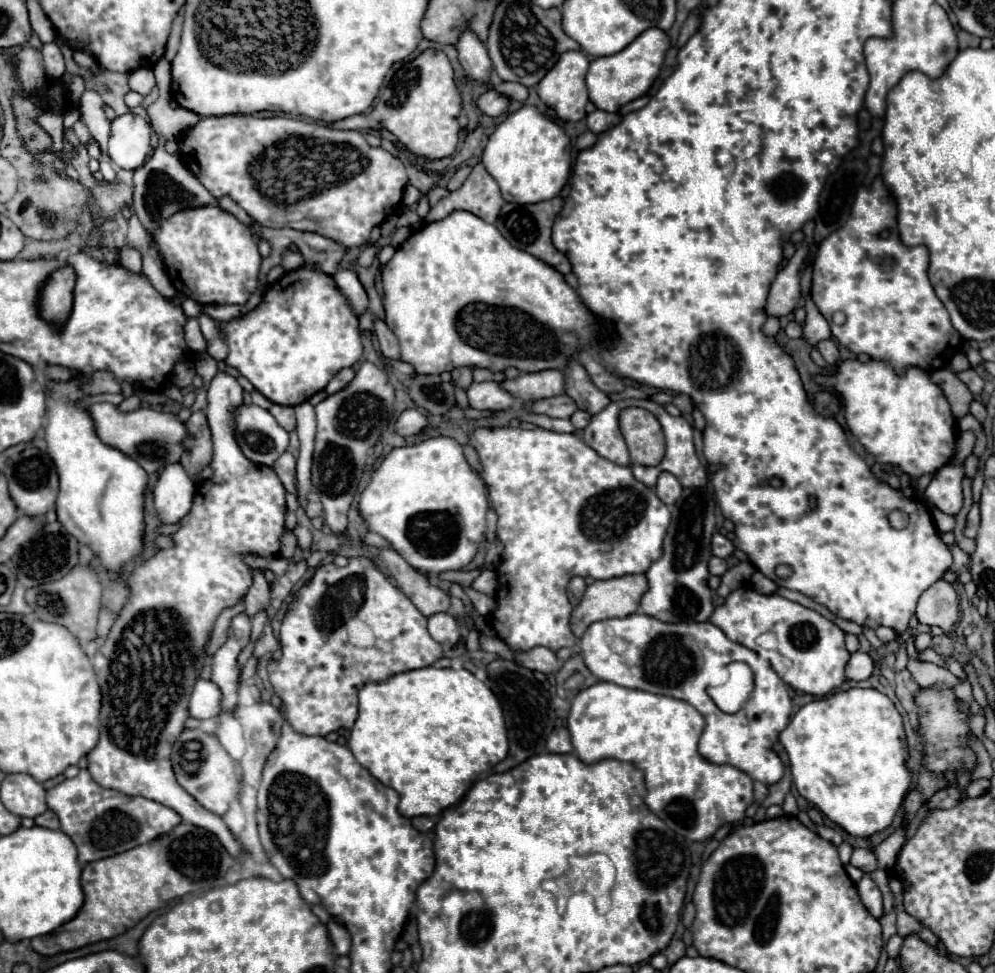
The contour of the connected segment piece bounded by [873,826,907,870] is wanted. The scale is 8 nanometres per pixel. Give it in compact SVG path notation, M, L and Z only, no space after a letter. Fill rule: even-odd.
M899 826L889 838L885 838L879 846L873 848L881 870L893 870L893 866L897 862L897 854L899 854L901 846L905 844L905 830L907 830L905 826Z

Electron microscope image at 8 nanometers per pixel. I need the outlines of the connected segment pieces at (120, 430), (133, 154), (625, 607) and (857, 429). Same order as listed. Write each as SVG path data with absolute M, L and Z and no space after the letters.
M109 402L87 404L85 410L89 412L101 442L133 458L145 472L157 472L163 466L167 466L167 462L179 462L183 452L181 440L187 436L187 430L175 414L165 414L153 408L137 408L133 412L123 414Z
M123 114L111 122L109 158L125 170L143 166L151 146L151 124L137 114Z
M631 574L631 576L593 582L591 586L587 586L581 602L571 612L571 632L579 638L593 622L607 618L625 618L629 614L635 614L639 610L639 598L643 596L643 590L647 590L645 574Z
M851 358L839 362L835 374L819 374L813 380L843 400L847 428L879 464L897 466L917 482L921 476L933 474L951 462L957 420L943 390L931 380L927 370L909 366L899 374L889 362L859 362Z

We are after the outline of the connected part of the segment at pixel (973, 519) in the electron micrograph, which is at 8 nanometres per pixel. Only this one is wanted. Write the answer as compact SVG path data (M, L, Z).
M973 504L973 508L971 508L969 514L967 514L967 524L965 524L963 534L965 534L967 538L975 538L975 536L977 536L977 530L979 530L979 506Z

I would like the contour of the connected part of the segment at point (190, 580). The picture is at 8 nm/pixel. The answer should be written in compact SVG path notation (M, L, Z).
M217 372L207 390L207 420L213 436L213 476L197 486L191 512L179 520L179 530L171 534L173 546L159 550L155 556L135 566L127 580L129 600L119 612L105 644L99 648L101 656L93 658L93 668L97 672L103 706L101 706L101 738L99 744L87 754L89 772L95 782L103 788L113 788L129 796L143 796L159 804L171 806L183 822L205 828L213 832L229 854L237 856L241 852L239 842L233 838L223 818L203 810L195 798L191 798L175 780L171 768L171 748L179 734L185 730L185 720L189 718L189 698L197 682L197 660L203 656L215 620L219 614L239 600L245 598L249 586L253 584L255 568L245 564L247 554L257 554L261 558L277 558L279 544L285 528L285 488L271 466L255 464L249 460L237 440L235 440L235 410L243 404L243 388L237 380L225 372Z

